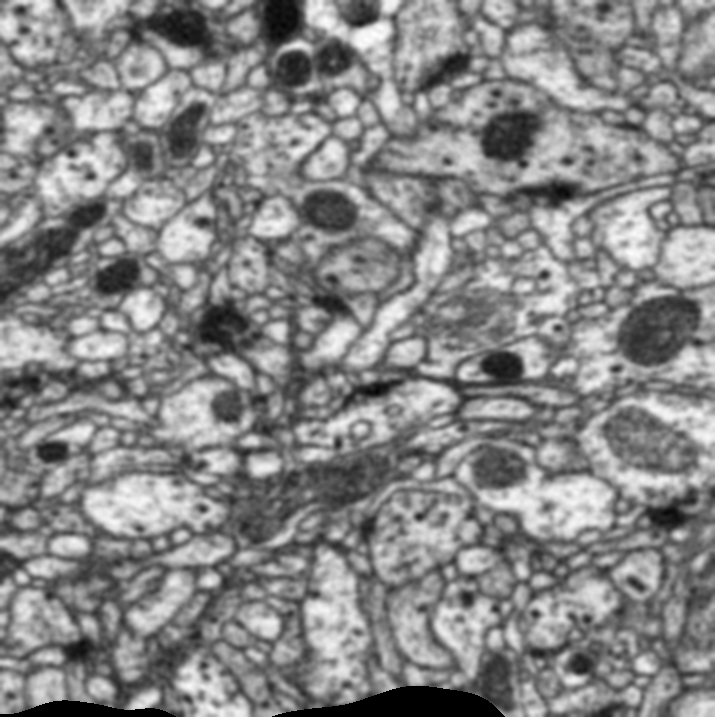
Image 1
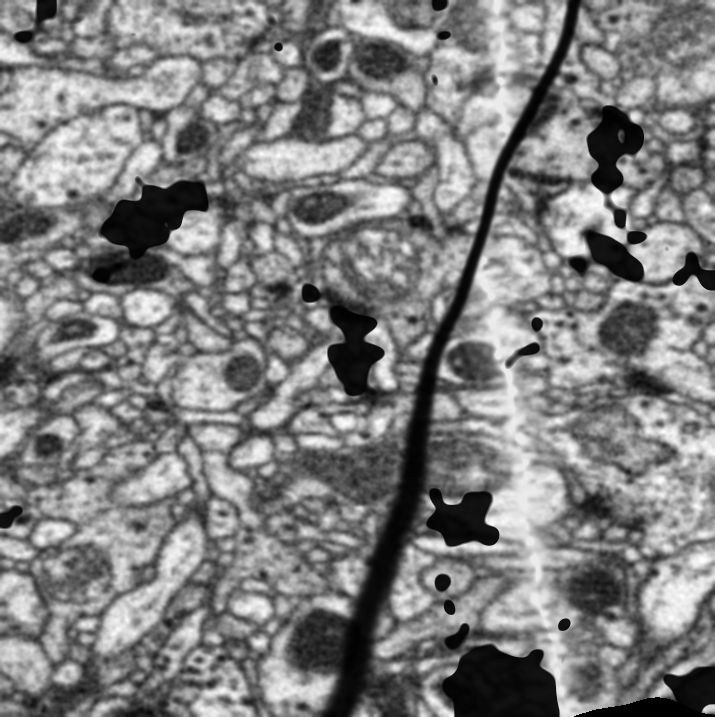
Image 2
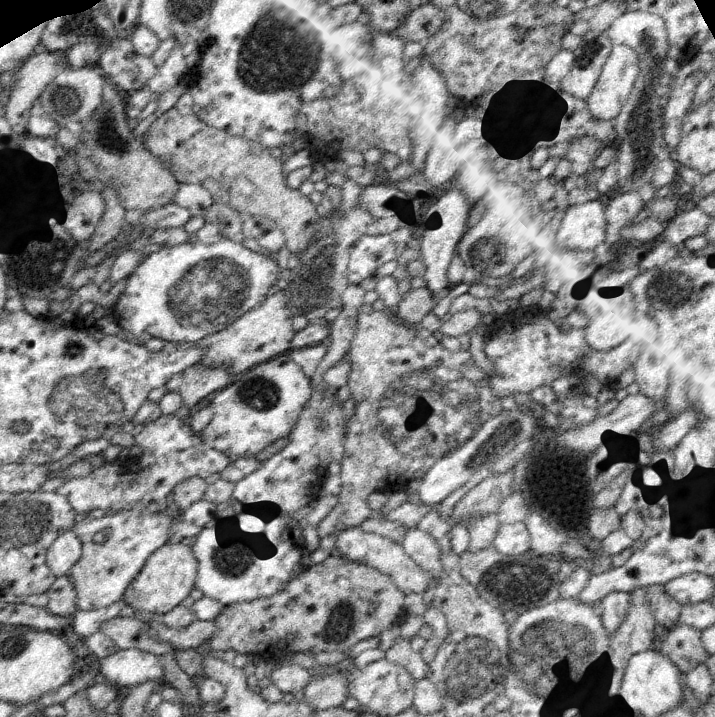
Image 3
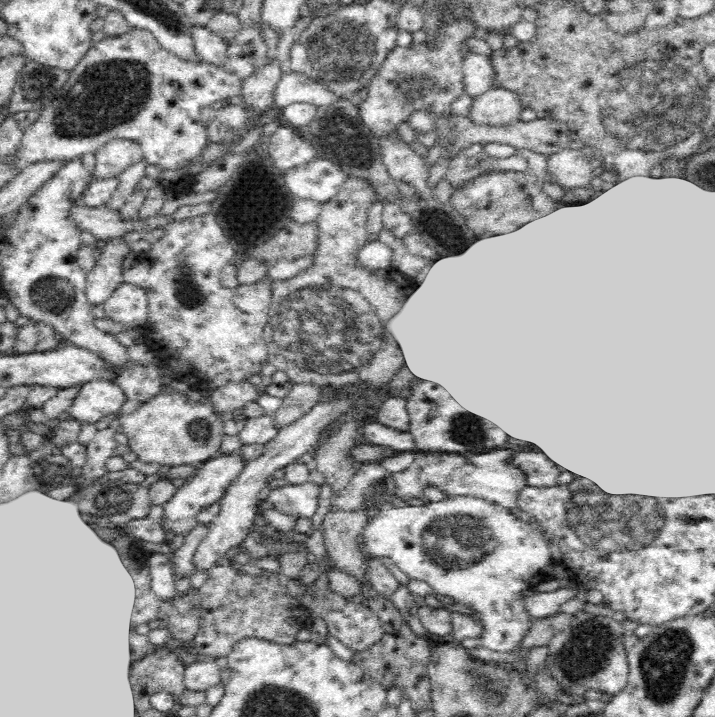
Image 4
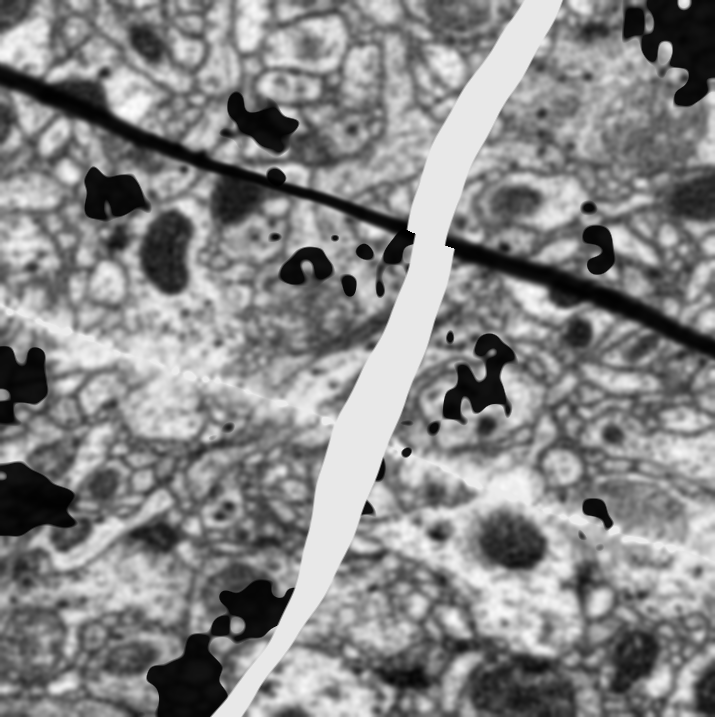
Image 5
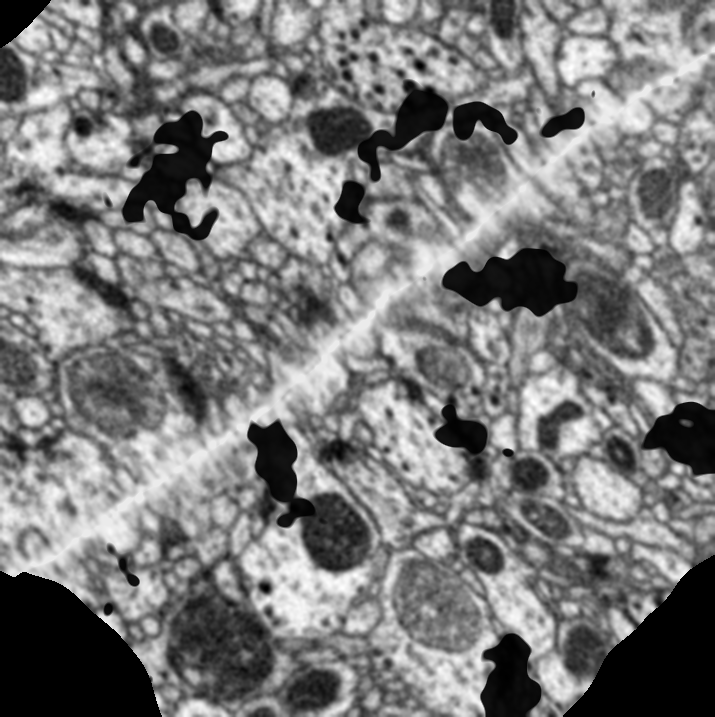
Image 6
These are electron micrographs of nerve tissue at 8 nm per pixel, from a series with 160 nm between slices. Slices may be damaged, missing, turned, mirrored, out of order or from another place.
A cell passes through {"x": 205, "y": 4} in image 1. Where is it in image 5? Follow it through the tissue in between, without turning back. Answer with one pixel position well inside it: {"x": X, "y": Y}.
{"x": 191, "y": 52}

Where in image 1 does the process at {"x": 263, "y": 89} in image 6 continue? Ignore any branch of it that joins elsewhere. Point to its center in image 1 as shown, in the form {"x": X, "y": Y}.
{"x": 189, "y": 236}

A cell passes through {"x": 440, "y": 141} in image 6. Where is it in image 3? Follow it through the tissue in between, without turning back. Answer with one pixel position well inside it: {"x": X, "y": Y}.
{"x": 511, "y": 538}

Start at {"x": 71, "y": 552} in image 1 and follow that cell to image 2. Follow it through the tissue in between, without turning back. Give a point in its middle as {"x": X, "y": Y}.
{"x": 47, "y": 533}

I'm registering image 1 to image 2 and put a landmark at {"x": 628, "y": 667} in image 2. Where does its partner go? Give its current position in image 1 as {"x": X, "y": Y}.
{"x": 652, "y": 687}

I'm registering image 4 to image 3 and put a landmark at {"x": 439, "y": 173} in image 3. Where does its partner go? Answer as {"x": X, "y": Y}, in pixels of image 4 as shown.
{"x": 199, "y": 525}

